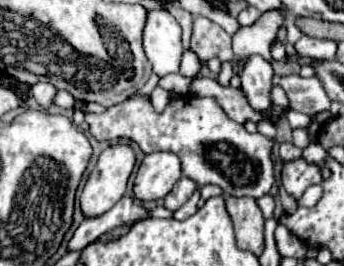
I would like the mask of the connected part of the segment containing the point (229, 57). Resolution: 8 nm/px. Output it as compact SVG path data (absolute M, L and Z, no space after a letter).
M207 17L195 19L193 35L191 35L191 49L203 61L217 57L221 61L231 61L233 67L237 67L237 59L231 51L231 37Z

